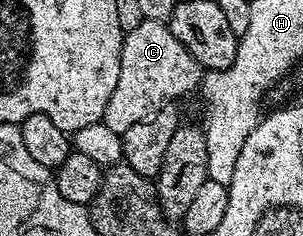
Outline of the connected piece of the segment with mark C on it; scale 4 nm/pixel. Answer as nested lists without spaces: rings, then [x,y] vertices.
[[[145,19],[134,27],[134,31],[124,34],[122,55],[118,67],[118,87],[106,103],[103,123],[110,131],[123,135],[134,127],[134,123],[145,121],[165,105],[175,102],[175,97],[184,97],[195,90],[204,79],[205,70],[186,51],[184,44],[168,29],[164,21]]]

